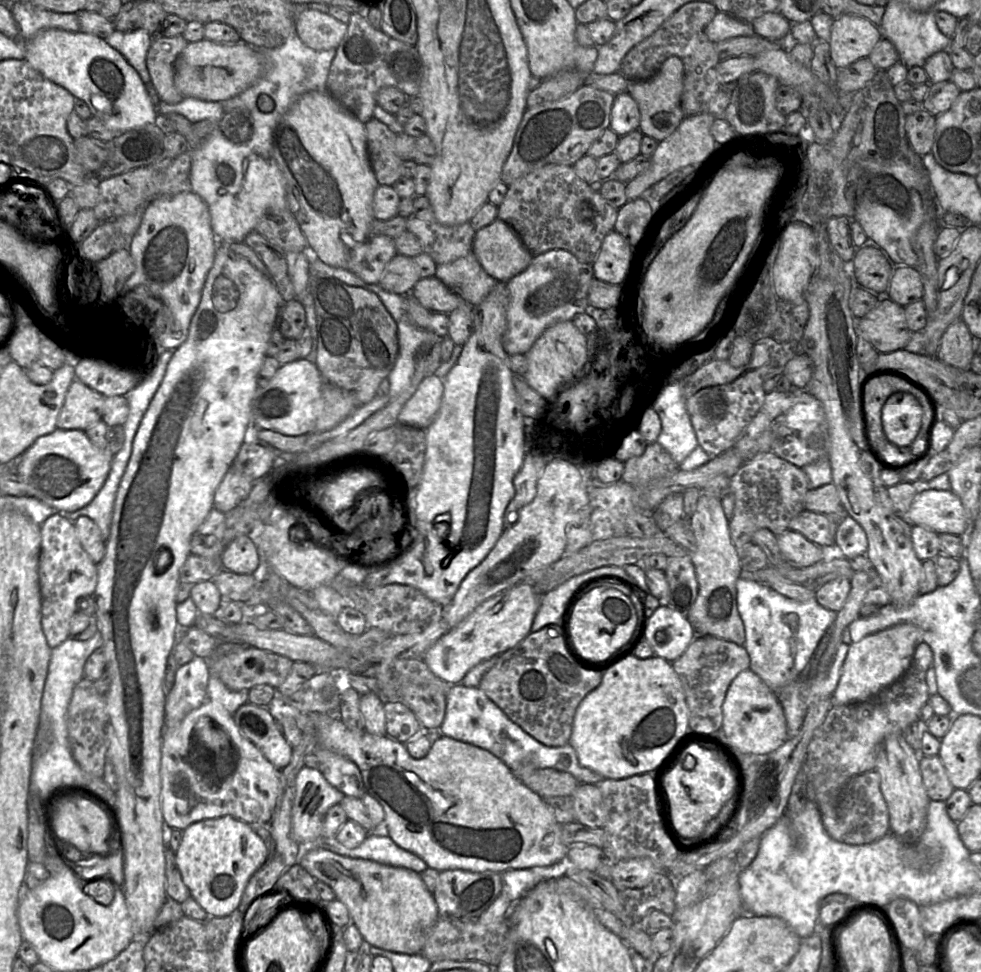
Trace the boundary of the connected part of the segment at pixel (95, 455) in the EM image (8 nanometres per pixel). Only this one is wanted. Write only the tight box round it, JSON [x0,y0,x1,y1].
[16,428,114,513]

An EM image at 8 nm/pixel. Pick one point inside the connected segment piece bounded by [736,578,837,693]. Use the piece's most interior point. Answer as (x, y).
(781, 634)

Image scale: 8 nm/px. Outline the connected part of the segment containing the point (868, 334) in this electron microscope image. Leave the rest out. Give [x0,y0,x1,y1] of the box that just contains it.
[856,299,911,353]

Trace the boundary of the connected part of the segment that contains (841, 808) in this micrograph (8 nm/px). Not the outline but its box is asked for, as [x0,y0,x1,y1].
[819,770,890,844]

